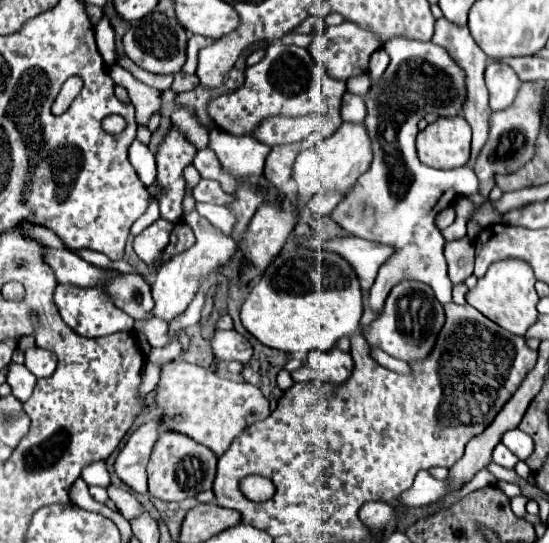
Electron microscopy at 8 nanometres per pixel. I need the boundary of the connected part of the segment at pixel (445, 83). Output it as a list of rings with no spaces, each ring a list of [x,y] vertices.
[[[392,37],[386,41],[384,49],[390,55],[390,65],[374,87],[370,87],[366,97],[366,125],[372,139],[374,161],[330,215],[352,235],[396,249],[396,255],[380,267],[368,293],[368,305],[376,315],[384,309],[390,289],[402,279],[424,281],[434,289],[440,303],[452,301],[452,283],[446,275],[446,259],[442,253],[446,241],[434,225],[434,217],[454,203],[458,195],[480,193],[480,183],[472,169],[458,167],[440,171],[424,167],[414,147],[419,133],[418,122],[426,113],[436,113],[438,117],[456,117],[462,113],[466,101],[464,69],[452,61],[448,51],[434,43]]]

